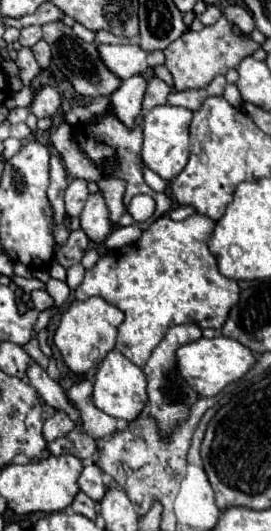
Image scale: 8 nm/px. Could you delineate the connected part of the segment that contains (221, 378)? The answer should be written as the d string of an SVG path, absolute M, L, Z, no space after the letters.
M215 336L215 338L199 338L195 342L189 342L181 346L177 352L177 372L179 376L195 390L199 396L215 396L219 394L227 384L239 380L253 364L255 356L249 348L239 344L237 340Z

